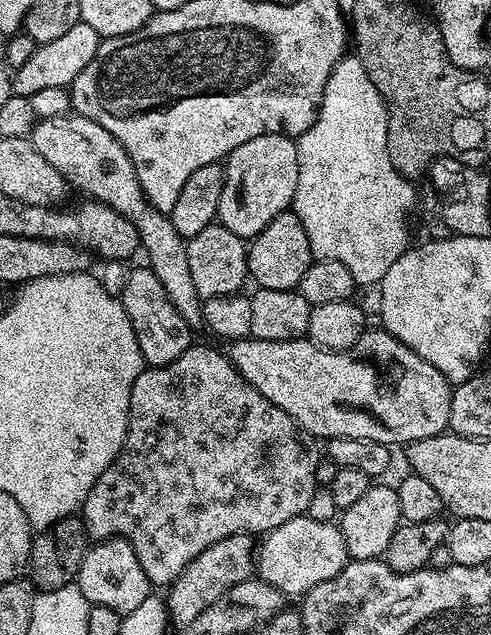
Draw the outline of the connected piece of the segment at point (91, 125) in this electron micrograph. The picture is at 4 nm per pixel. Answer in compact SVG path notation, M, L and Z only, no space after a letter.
M79 115L55 117L45 121L37 120L30 136L34 151L68 180L73 190L81 189L85 198L99 201L101 205L118 211L134 227L140 236L143 252L148 252L147 268L158 275L158 283L166 287L166 295L174 307L178 307L178 315L186 319L186 323L193 327L201 324L200 307L202 299L194 287L194 278L190 276L190 263L186 260L186 241L174 231L174 223L171 216L158 211L148 201L144 194L144 188L140 186L140 180L136 174L134 163L130 155L98 123Z

